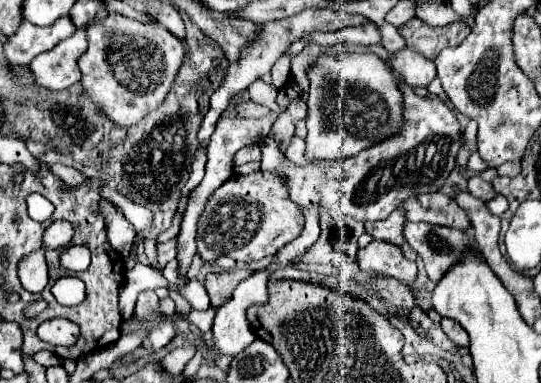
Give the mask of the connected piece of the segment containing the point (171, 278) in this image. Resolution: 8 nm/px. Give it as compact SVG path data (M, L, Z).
M171 259L171 261L165 265L165 269L163 269L163 277L165 277L169 283L173 283L173 285L183 287L183 283L181 283L181 279L179 279L179 275L177 275L175 269L177 269L177 261Z

